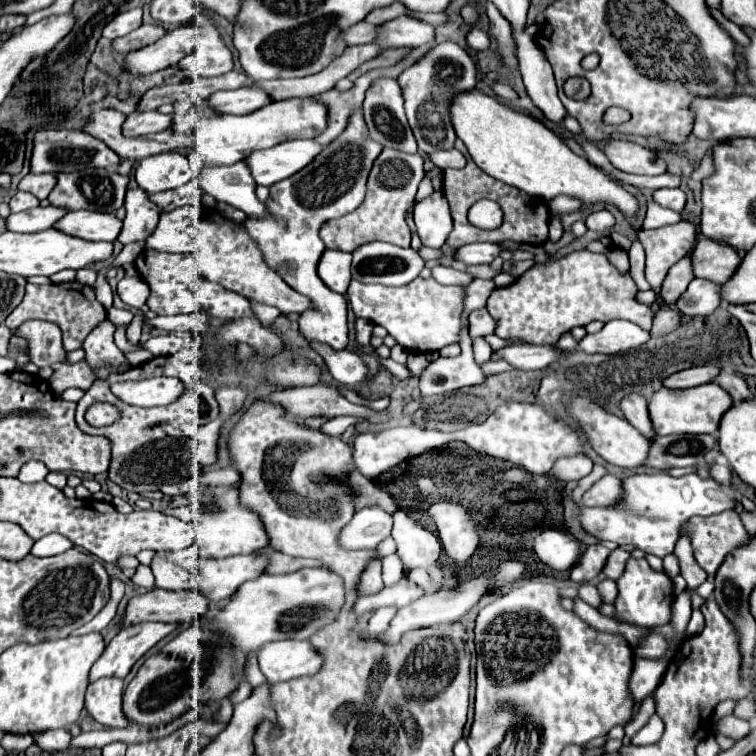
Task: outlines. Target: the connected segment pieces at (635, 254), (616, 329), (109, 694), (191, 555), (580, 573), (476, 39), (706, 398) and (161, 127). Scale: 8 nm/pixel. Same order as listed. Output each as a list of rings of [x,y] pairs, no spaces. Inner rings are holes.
[[[635,241],[629,249],[629,259],[631,259],[631,277],[633,281],[637,283],[637,287],[643,291],[643,289],[651,289],[645,275],[643,275],[643,267],[645,267],[645,253],[643,253],[643,247],[639,241]]]
[[[613,319],[605,323],[605,327],[595,335],[585,335],[579,341],[579,347],[585,353],[619,353],[619,351],[629,351],[633,347],[639,347],[647,339],[649,333],[645,333],[639,325],[631,321]]]
[[[99,679],[85,691],[87,713],[105,727],[127,727],[129,721],[121,711],[123,681],[121,679]]]
[[[187,547],[187,549],[181,549],[181,551],[171,553],[167,559],[169,559],[171,563],[175,563],[175,565],[187,569],[187,571],[193,571],[195,565],[197,565],[199,555],[197,555],[197,549],[195,549],[195,547]]]
[[[591,545],[591,547],[587,547],[581,553],[579,561],[569,569],[569,577],[575,583],[587,583],[587,581],[591,581],[603,569],[609,553],[611,551],[607,547],[603,547],[603,545]]]
[[[473,27],[469,33],[467,33],[467,45],[471,47],[471,49],[475,49],[475,51],[485,51],[485,49],[489,49],[489,35],[485,33],[485,31],[481,31],[481,29],[477,29],[477,27]]]
[[[705,383],[689,389],[659,389],[649,399],[649,417],[657,435],[685,435],[685,433],[715,433],[721,415],[733,405],[727,391],[715,383]]]
[[[145,111],[145,113],[131,113],[127,115],[123,123],[123,135],[127,137],[141,137],[149,133],[159,133],[169,129],[171,125],[171,115],[163,115],[159,111]]]

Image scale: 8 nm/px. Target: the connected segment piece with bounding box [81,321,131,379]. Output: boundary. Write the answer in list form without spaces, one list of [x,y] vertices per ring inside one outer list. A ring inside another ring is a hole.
[[[111,321],[101,323],[97,329],[93,329],[93,333],[87,335],[81,345],[81,349],[85,351],[85,361],[95,373],[95,379],[107,379],[113,373],[125,373],[131,369],[131,363],[127,361],[123,351],[113,343],[111,329]],[[109,363],[113,365],[113,369],[109,367]]]

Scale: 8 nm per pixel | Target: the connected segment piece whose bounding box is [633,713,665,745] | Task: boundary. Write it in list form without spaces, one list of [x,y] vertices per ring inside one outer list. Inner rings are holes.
[[[655,713],[649,723],[635,733],[633,737],[633,745],[651,745],[651,743],[657,743],[665,731],[665,725],[663,725],[663,719]]]

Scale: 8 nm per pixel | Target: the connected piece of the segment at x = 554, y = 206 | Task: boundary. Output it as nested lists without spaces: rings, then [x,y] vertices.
[[[559,195],[559,197],[551,199],[547,205],[549,205],[549,211],[551,211],[551,213],[557,213],[557,215],[575,213],[575,211],[581,209],[581,201],[569,199],[569,197],[565,197],[565,195]]]

